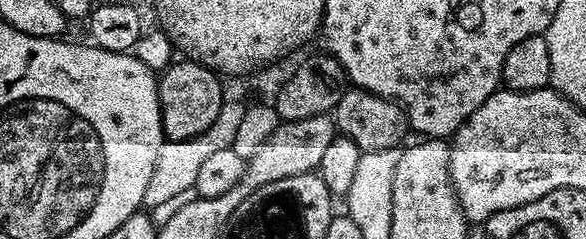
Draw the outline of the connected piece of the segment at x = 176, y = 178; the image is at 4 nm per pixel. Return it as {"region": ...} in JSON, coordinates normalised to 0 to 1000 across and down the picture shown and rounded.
{"region":[[[382,427],[377,473],[370,473],[370,506],[363,506],[363,523],[357,523],[357,540],[350,540],[350,556],[316,590],[300,582],[280,590],[275,607],[275,640],[268,640],[268,690],[261,690],[261,741],[254,741],[254,778],[247,787],[244,866],[259,874],[268,858],[280,854],[288,824],[297,824],[302,808],[331,782],[336,724],[343,711],[343,690],[350,669],[363,640],[372,640],[377,623],[398,607],[416,460],[413,427]]]}

